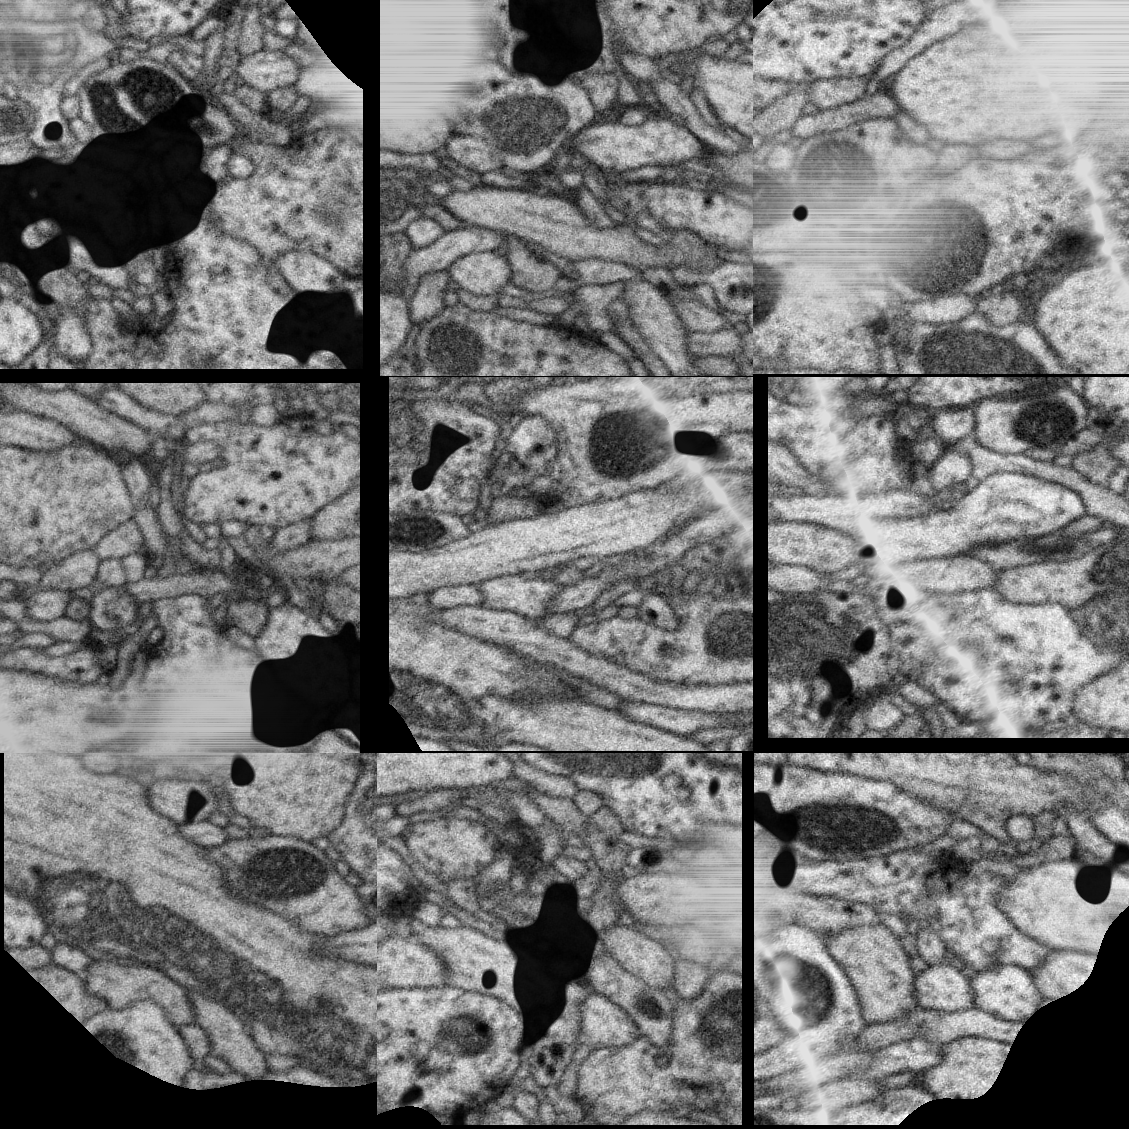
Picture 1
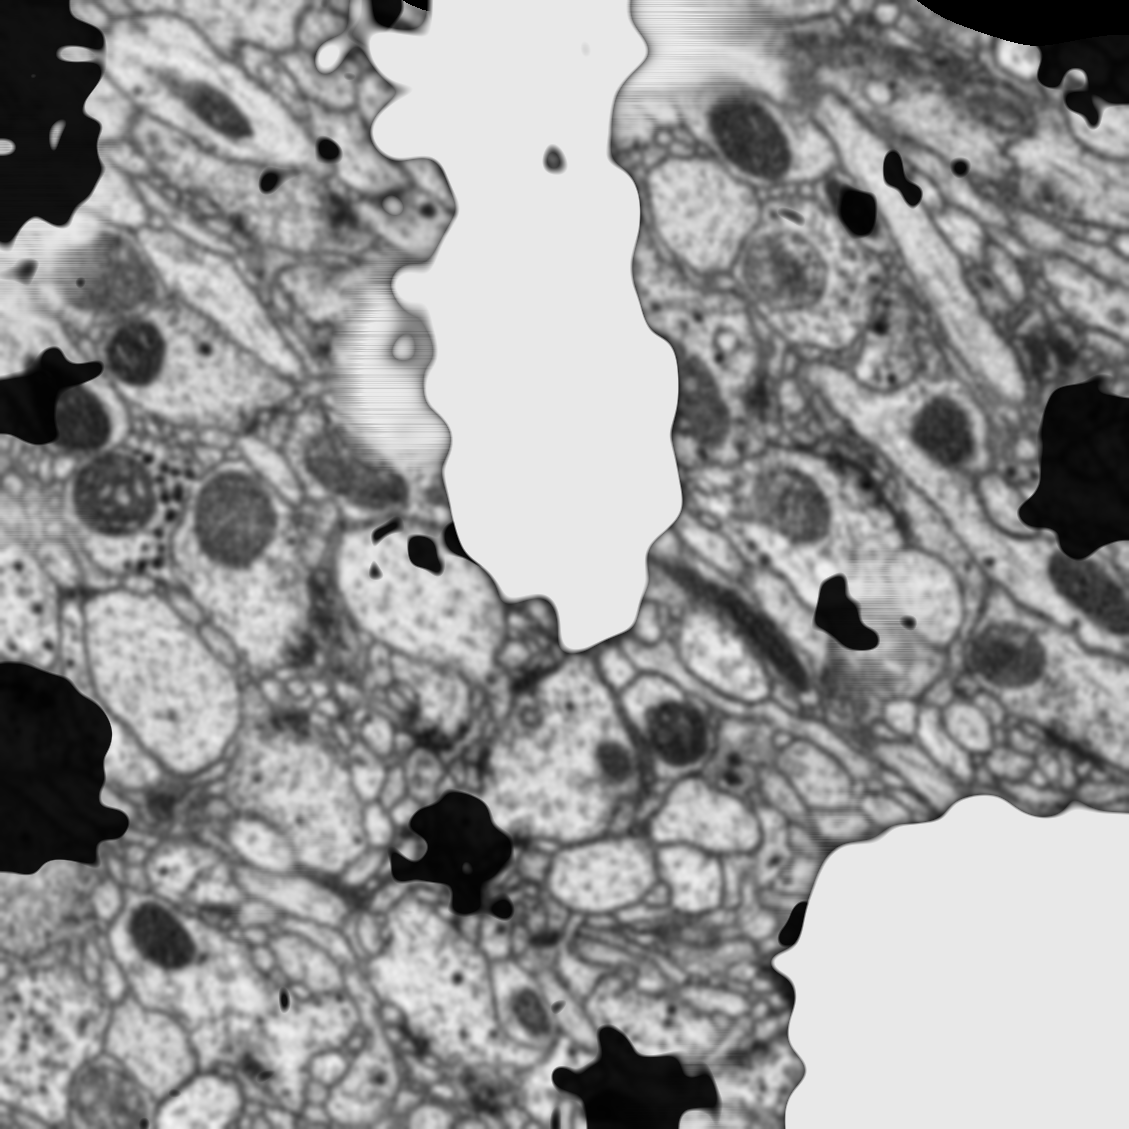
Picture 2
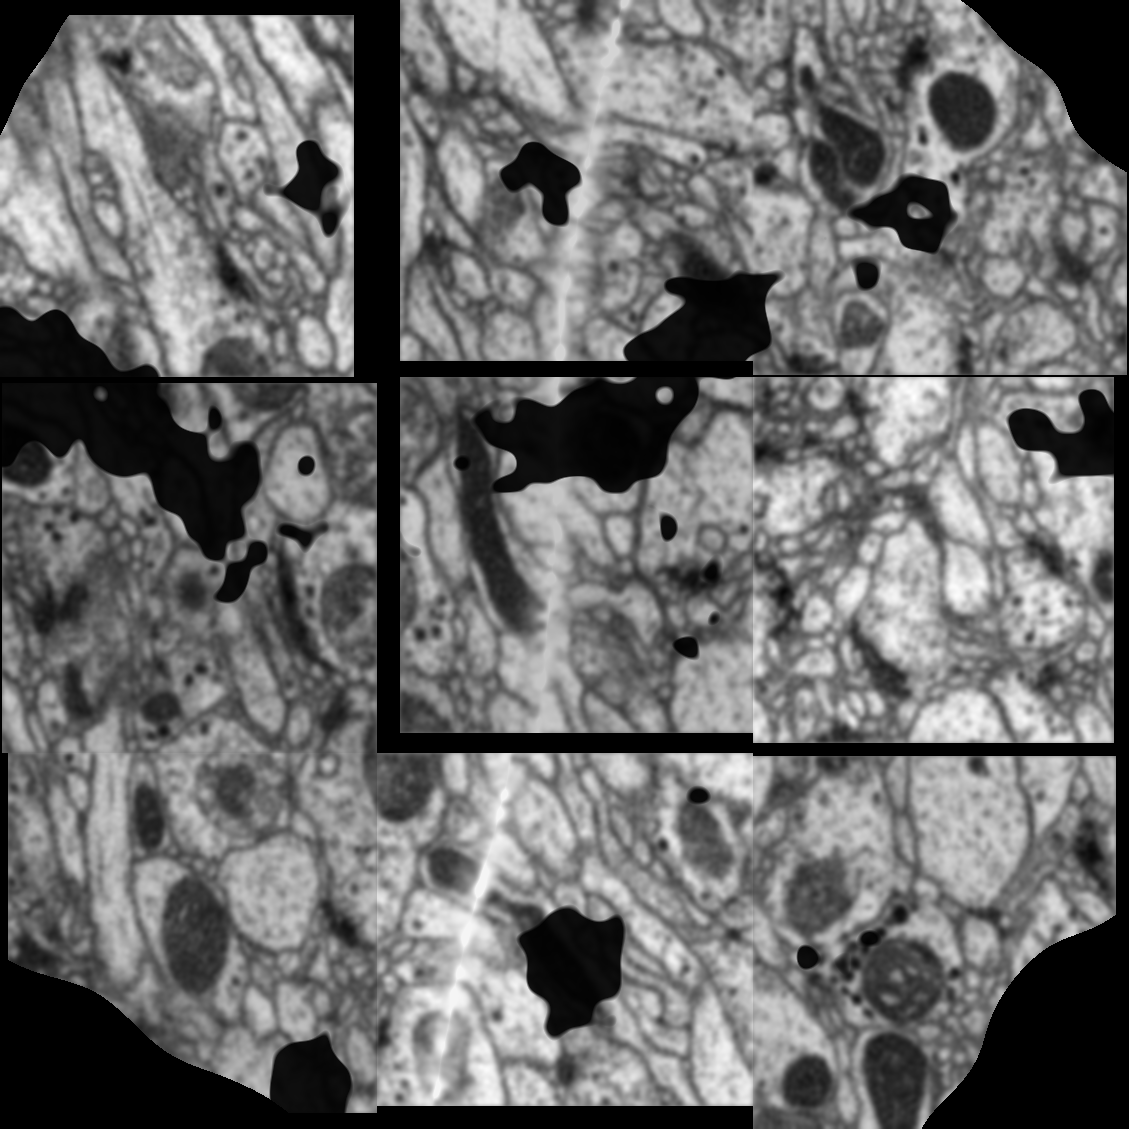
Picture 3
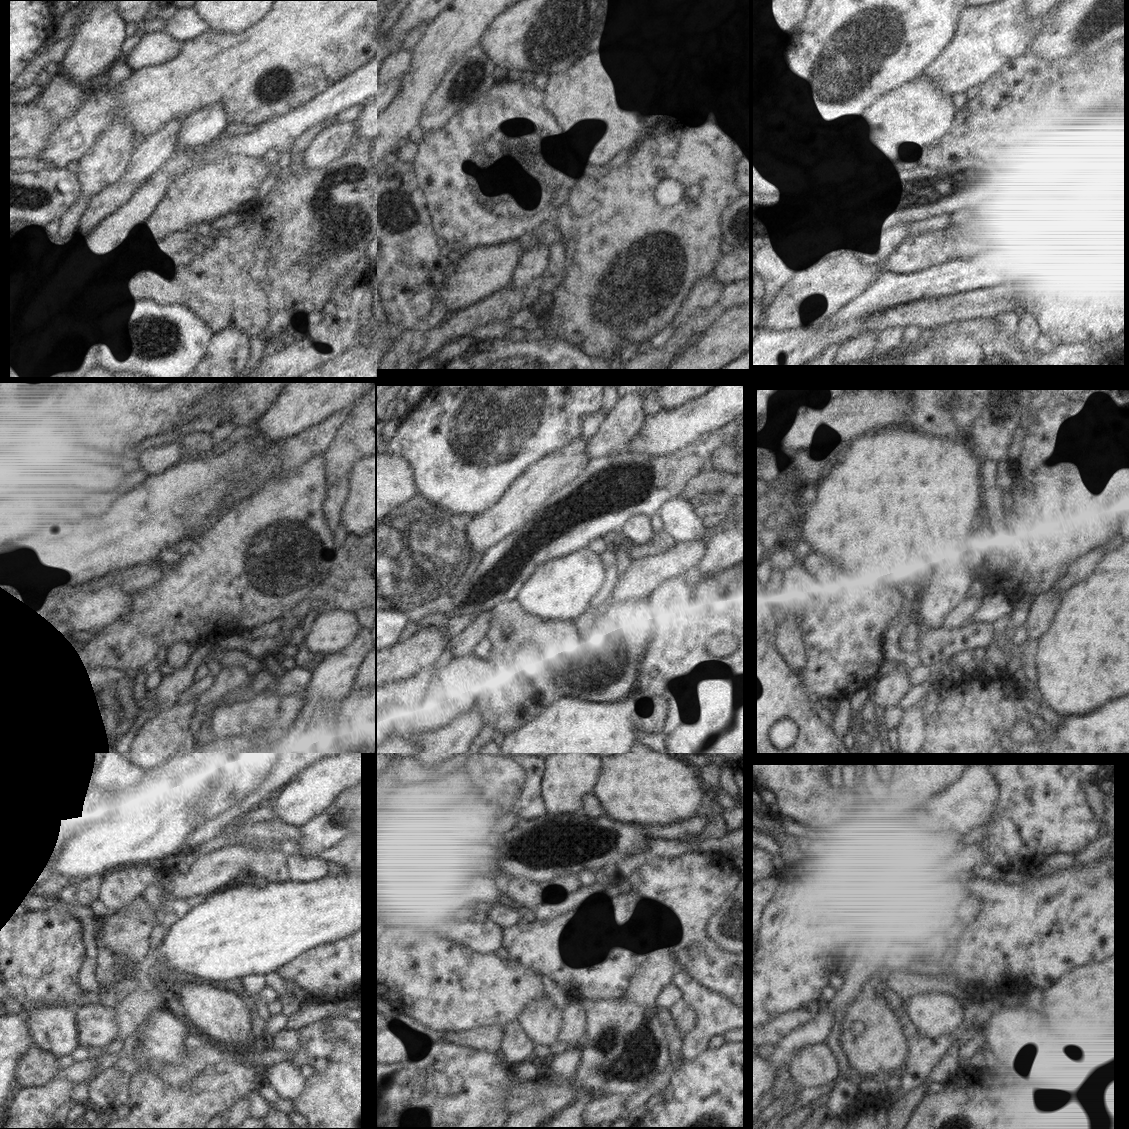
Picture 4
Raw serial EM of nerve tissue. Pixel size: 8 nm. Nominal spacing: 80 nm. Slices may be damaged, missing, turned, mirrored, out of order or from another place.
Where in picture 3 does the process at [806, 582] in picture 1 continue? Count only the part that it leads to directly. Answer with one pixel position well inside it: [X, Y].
[455, 761]

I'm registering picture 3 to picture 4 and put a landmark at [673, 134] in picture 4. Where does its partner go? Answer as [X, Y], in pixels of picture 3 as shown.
[345, 909]

